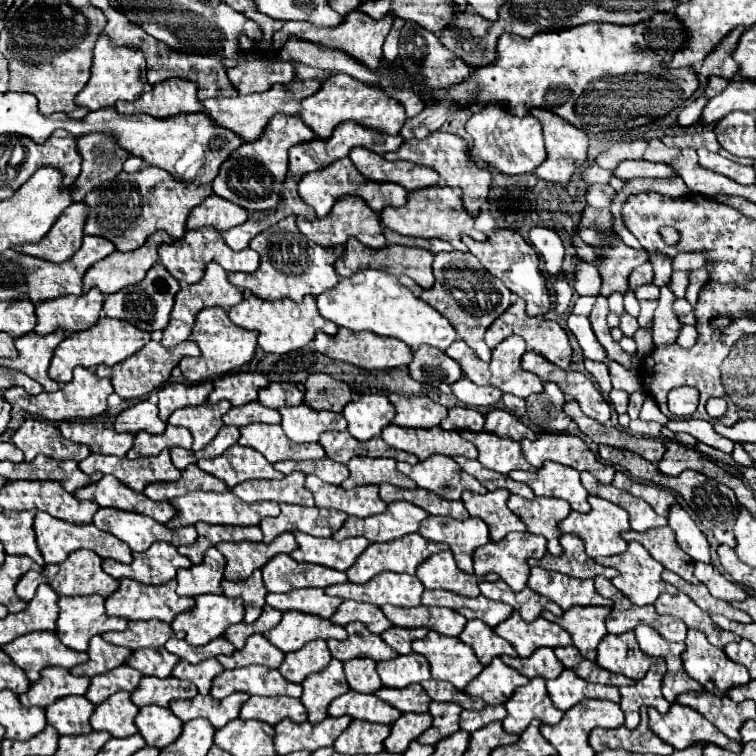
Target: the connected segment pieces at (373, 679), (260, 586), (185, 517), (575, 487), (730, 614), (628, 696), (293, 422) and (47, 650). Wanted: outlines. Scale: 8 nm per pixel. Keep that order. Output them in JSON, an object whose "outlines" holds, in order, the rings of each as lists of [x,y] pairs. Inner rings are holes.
{"outlines":[[[[371,658],[347,660],[345,674],[347,674],[347,682],[349,682],[351,690],[355,690],[355,692],[371,694],[383,686],[381,678],[375,670],[375,660],[371,660]]],[[[255,570],[249,578],[241,582],[223,580],[221,586],[223,586],[225,596],[239,596],[245,600],[245,622],[247,624],[255,622],[261,616],[263,606],[265,606],[265,594],[267,594],[265,584],[261,582],[261,570]]],[[[231,490],[223,492],[223,494],[215,494],[215,492],[189,492],[185,496],[179,496],[171,502],[177,510],[175,518],[167,522],[167,528],[183,528],[183,526],[194,525],[195,522],[211,522],[211,524],[219,524],[219,520],[235,520],[237,524],[245,524],[245,520],[255,520],[257,524],[267,518],[267,516],[279,516],[279,504],[277,502],[255,502],[255,504],[247,504],[243,500],[239,500]]],[[[547,462],[547,464],[543,464],[543,468],[535,470],[535,472],[513,470],[509,476],[517,482],[529,484],[531,490],[535,492],[535,496],[563,498],[577,512],[591,510],[591,506],[587,502],[589,492],[583,488],[583,484],[579,480],[579,472],[575,468],[563,466],[557,462]]],[[[669,570],[663,572],[663,580],[669,582],[669,584],[673,584],[679,592],[685,592],[707,614],[721,614],[721,616],[725,616],[729,620],[743,622],[743,624],[751,624],[753,622],[747,612],[733,608],[729,602],[723,602],[723,600],[713,598],[709,594],[709,590],[707,590],[705,584],[689,584],[683,578],[679,578],[675,572],[669,572]]],[[[657,660],[643,680],[639,680],[635,686],[623,686],[621,690],[621,710],[625,712],[625,726],[635,728],[639,724],[639,710],[641,706],[653,706],[661,714],[669,710],[669,702],[661,694],[661,682],[667,672],[667,666],[663,660]]],[[[305,404],[285,406],[279,410],[281,426],[293,442],[319,442],[321,432],[347,430],[347,422],[335,412],[315,412]]],[[[31,632],[15,638],[15,642],[1,648],[7,652],[15,664],[19,664],[31,682],[41,678],[41,670],[47,666],[73,668],[89,660],[87,652],[77,652],[61,644],[55,632]]]]}

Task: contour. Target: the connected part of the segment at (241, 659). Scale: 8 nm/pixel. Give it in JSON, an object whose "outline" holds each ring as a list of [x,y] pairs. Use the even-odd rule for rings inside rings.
{"outline":[[[255,634],[251,636],[251,640],[247,640],[247,646],[243,650],[237,650],[231,656],[217,656],[217,660],[227,668],[243,668],[249,664],[263,664],[269,668],[279,668],[283,662],[283,652],[273,646],[265,636]],[[273,660],[281,660],[281,662],[273,662]],[[233,664],[233,666],[231,666]]]}

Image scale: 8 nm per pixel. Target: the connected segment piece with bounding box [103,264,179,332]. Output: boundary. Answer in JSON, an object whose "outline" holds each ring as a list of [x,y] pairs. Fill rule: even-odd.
{"outline":[[[155,264],[147,276],[133,286],[127,286],[111,296],[105,298],[103,310],[109,318],[119,318],[119,320],[127,320],[133,326],[147,330],[147,332],[155,332],[155,330],[165,330],[169,324],[169,314],[173,308],[173,300],[175,294],[179,292],[179,282],[167,272],[167,268],[163,268],[161,264]]]}

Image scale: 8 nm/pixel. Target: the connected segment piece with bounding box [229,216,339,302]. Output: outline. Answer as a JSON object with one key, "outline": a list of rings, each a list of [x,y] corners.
{"outline":[[[287,216],[285,220],[273,224],[271,228],[257,234],[249,246],[259,252],[261,264],[253,274],[241,274],[231,272],[229,282],[237,288],[249,288],[255,296],[263,300],[279,300],[279,298],[291,298],[295,302],[303,300],[305,294],[319,296],[321,292],[333,288],[339,282],[339,276],[335,274],[335,260],[337,252],[335,248],[323,248],[311,240],[307,240],[295,226],[295,216]]]}

